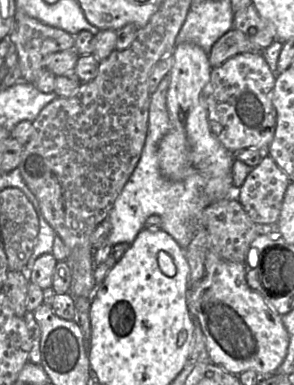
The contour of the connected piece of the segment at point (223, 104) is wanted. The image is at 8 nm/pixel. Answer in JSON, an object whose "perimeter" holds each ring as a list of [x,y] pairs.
{"perimeter":[[[240,53],[211,69],[206,87],[206,104],[212,134],[224,147],[237,153],[246,148],[266,151],[276,128],[276,113],[272,92],[276,74],[267,64],[262,53]]]}

